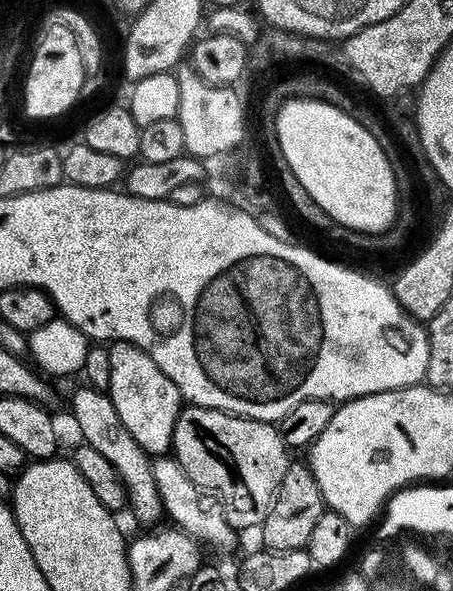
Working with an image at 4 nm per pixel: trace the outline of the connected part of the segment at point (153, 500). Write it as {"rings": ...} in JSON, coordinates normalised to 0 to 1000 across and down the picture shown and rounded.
{"rings":[[[181,650],[177,657],[161,665],[161,706],[170,711],[172,729],[179,731],[177,745],[210,756],[210,763],[221,763],[252,785],[254,797],[263,797],[263,810],[272,810],[276,827],[285,832],[280,861],[283,866],[294,866],[296,878],[313,882],[320,892],[344,890],[353,883],[347,880],[364,875],[364,860],[360,844],[351,844],[351,824],[342,824],[331,768],[307,756],[289,729],[272,723],[272,709],[263,709],[263,695],[254,695],[254,682],[241,673],[238,663],[205,658],[192,650]]]}

